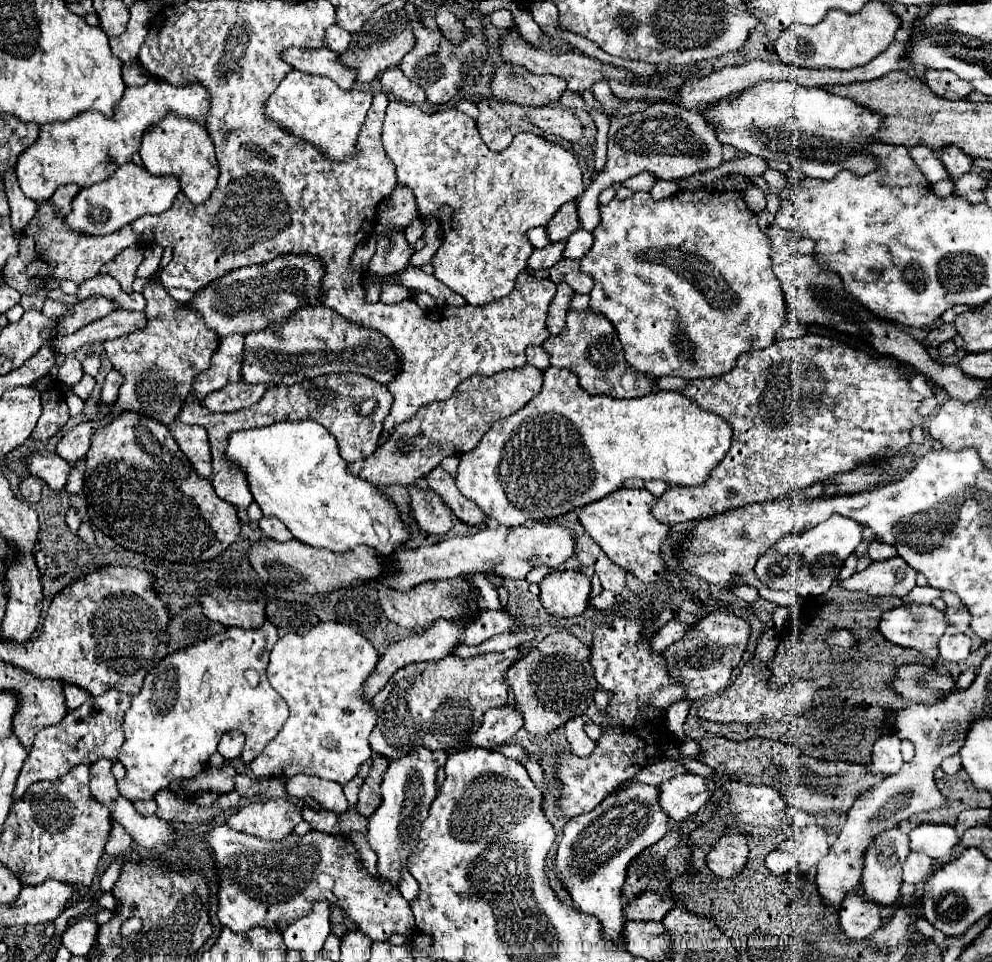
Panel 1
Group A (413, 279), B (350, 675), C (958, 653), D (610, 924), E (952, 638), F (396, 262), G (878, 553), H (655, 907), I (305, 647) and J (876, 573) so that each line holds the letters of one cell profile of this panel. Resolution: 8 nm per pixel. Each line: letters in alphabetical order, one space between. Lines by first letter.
A
B I
C E
D
F
G
H
J

